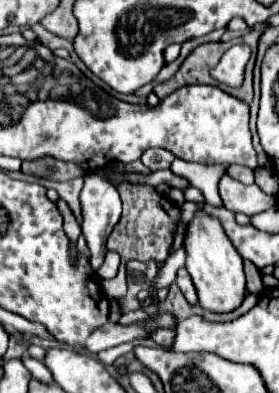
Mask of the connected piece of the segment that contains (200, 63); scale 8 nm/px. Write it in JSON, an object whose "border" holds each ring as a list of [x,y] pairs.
{"border":[[[233,41],[229,43],[207,43],[207,45],[199,45],[181,65],[181,69],[177,71],[177,75],[161,85],[157,85],[153,91],[159,95],[159,99],[171,95],[173,91],[185,87],[185,85],[217,85],[219,89],[223,87],[223,83],[215,81],[209,71],[219,63],[221,55],[231,47]]]}

